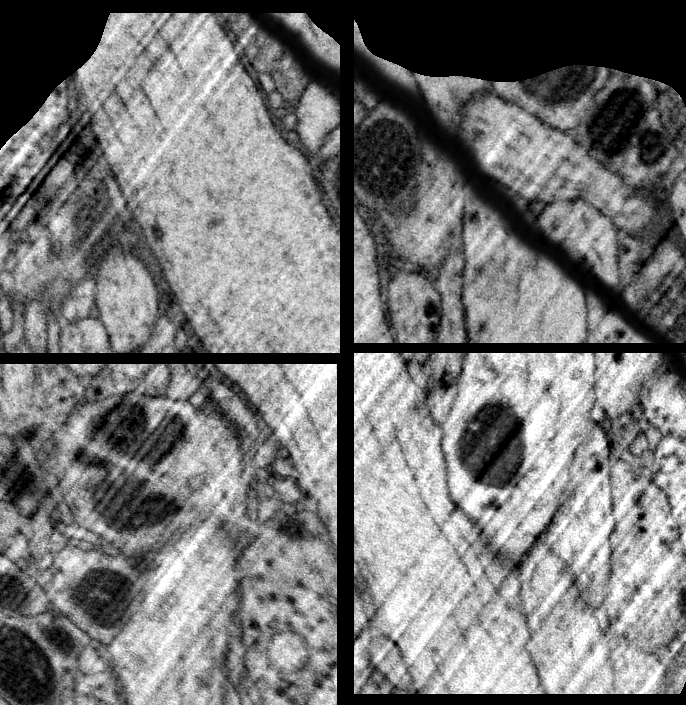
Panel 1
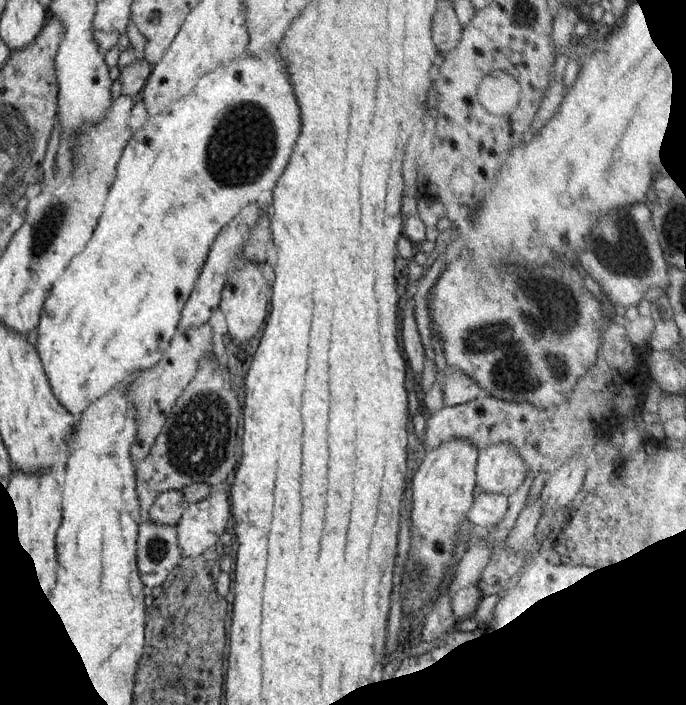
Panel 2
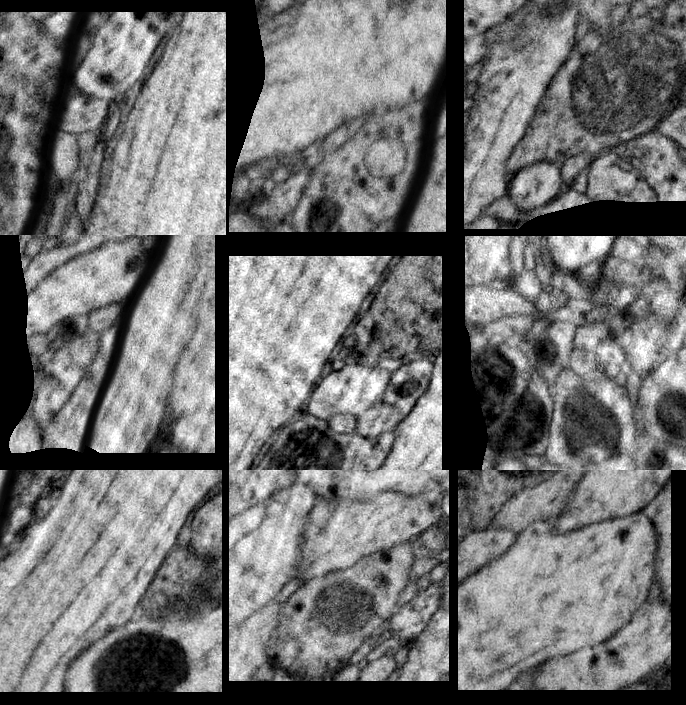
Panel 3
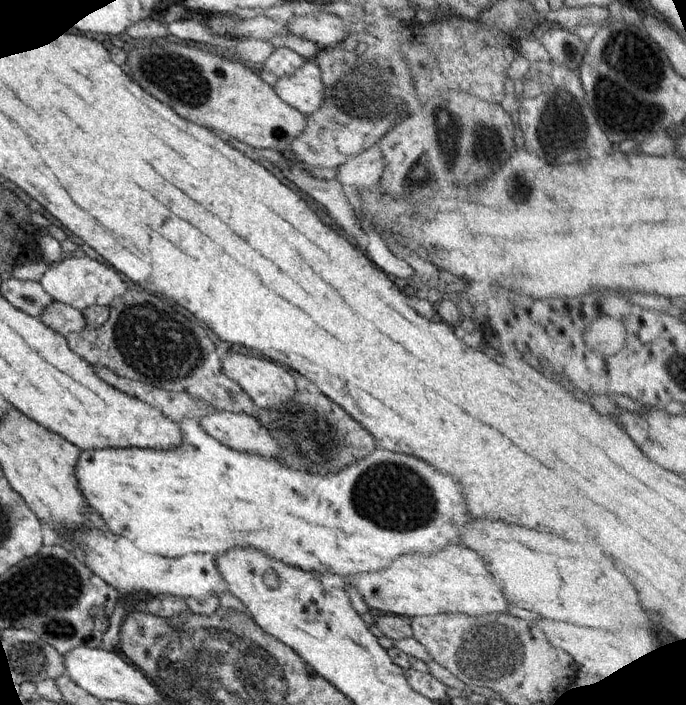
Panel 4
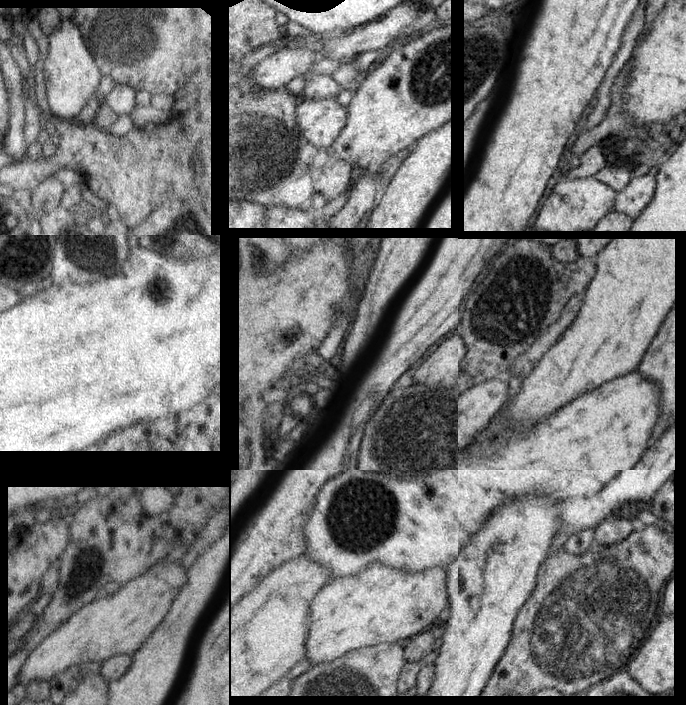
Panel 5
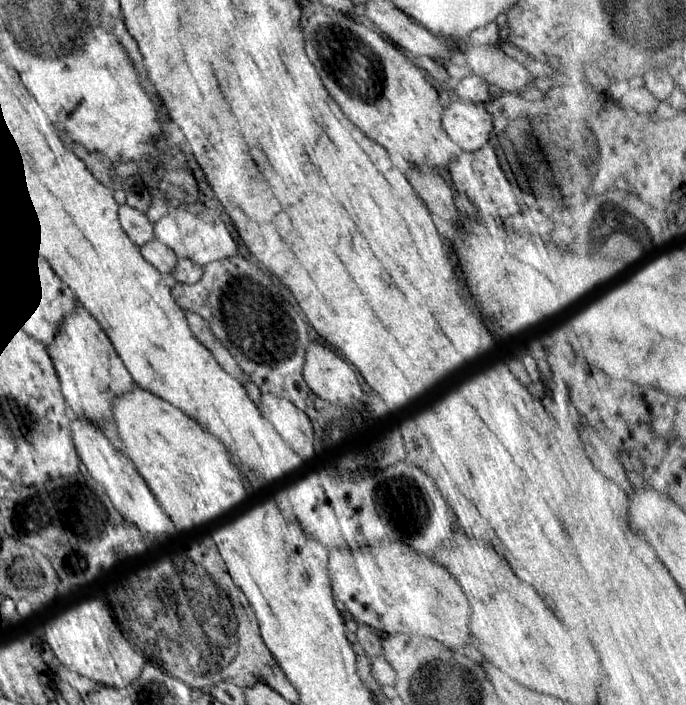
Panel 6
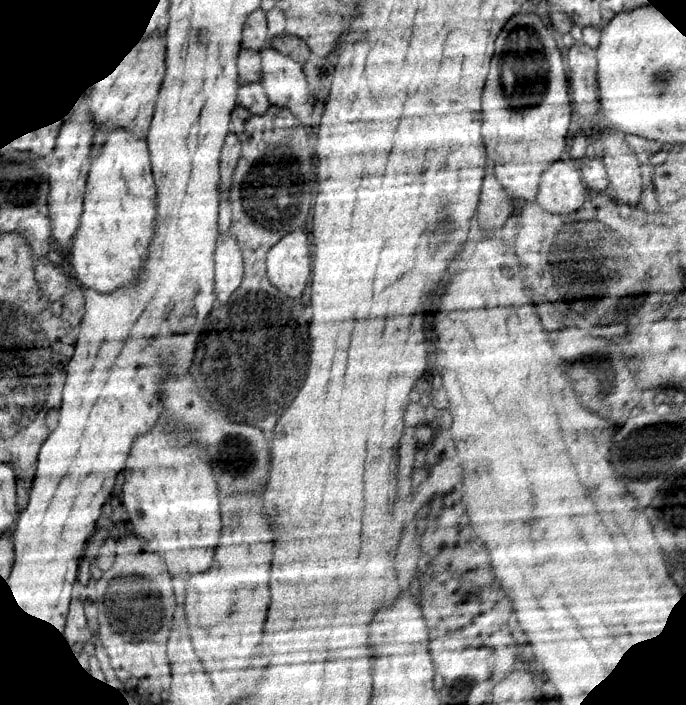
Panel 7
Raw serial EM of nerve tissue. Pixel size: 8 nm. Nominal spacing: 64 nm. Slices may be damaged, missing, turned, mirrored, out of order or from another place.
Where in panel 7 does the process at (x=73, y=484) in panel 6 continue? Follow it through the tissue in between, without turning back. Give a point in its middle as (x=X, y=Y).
(x=1, y=190)

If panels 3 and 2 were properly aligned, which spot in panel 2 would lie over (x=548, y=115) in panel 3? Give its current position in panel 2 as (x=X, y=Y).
(x=43, y=94)

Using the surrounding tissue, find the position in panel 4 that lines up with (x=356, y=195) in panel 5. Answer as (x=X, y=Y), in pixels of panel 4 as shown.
(x=297, y=166)

